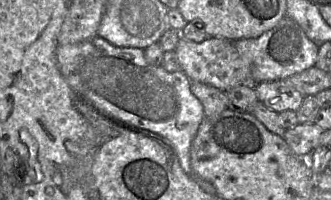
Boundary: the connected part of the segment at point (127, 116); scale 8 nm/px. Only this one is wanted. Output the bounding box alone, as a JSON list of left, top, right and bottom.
[58,36,204,174]

